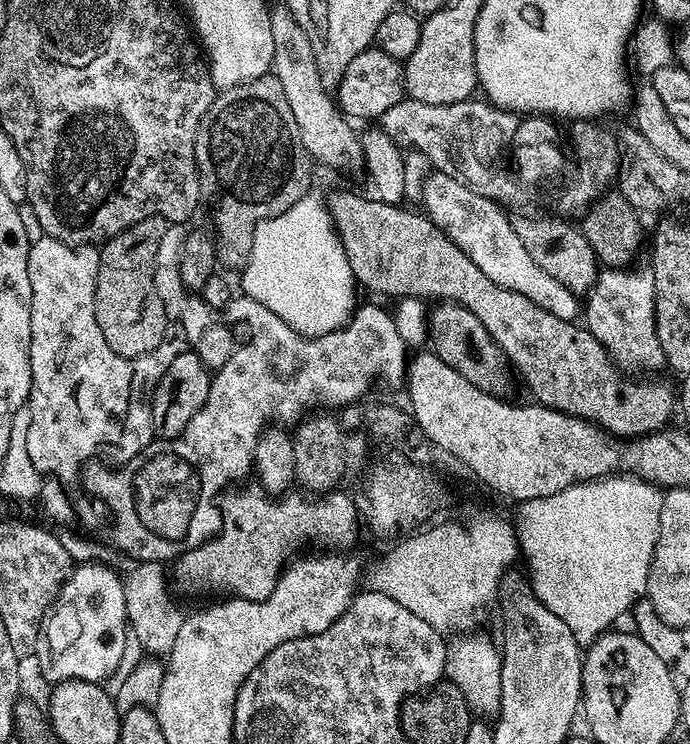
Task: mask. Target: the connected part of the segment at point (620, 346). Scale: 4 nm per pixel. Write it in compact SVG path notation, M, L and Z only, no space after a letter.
M647 263L638 264L629 268L601 269L585 295L582 318L586 320L585 328L594 334L617 367L654 370L665 365L656 328L654 274Z

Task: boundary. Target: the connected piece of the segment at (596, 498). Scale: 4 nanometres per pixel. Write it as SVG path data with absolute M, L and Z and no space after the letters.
M608 475L570 485L552 496L523 501L518 512L518 540L528 562L535 596L564 620L582 648L606 632L638 599L647 595L649 566L656 545L663 493L633 475Z

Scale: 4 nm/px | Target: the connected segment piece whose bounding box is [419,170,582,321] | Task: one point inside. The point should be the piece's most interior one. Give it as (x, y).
(478, 225)

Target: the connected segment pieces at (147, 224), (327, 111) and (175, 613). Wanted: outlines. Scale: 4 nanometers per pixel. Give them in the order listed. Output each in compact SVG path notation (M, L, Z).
M151 216L134 226L130 226L125 232L119 232L99 249L100 265L98 266L98 278L96 279L96 321L102 330L102 338L106 338L108 348L114 354L125 356L127 360L134 360L138 356L146 356L152 353L162 341L162 332L166 328L165 297L160 297L156 289L156 251L162 234L166 233L169 221L161 216Z
M287 3L272 4L270 8L271 37L274 38L273 62L270 69L271 75L282 82L282 94L286 94L286 103L290 105L290 114L294 114L294 126L298 126L298 138L302 138L302 146L308 151L309 157L328 168L360 168L364 163L363 147L360 145L358 132L346 119L343 112L337 107L337 103L330 97L329 89L325 88L318 62L314 62L314 50L310 47L310 38L306 38L306 30L298 26L294 14L288 8Z
M155 560L139 561L132 567L134 568L128 574L126 572L123 579L123 593L126 597L127 618L131 635L138 638L138 642L147 655L157 658L167 656L173 650L174 641L178 636L178 631L181 630L181 622L184 617L183 611L180 612L170 598L171 591L167 569L161 561Z

